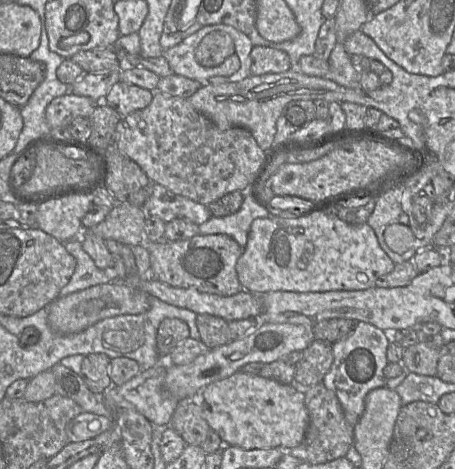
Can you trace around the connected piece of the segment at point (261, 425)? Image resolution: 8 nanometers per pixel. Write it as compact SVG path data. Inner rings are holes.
M240 371L206 386L199 394L199 402L210 429L219 435L224 446L235 446L245 450L293 449L303 441L309 424L309 414L305 406L303 389L295 384L284 385L259 375Z

